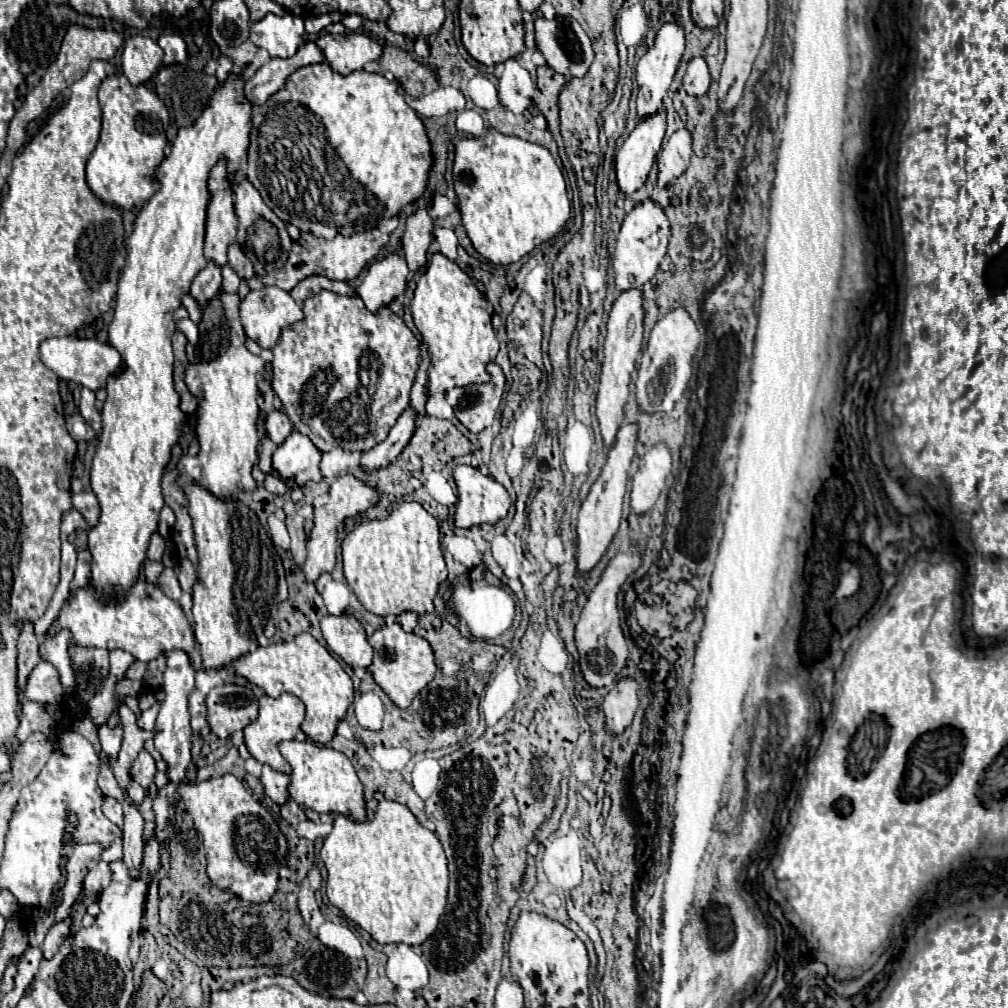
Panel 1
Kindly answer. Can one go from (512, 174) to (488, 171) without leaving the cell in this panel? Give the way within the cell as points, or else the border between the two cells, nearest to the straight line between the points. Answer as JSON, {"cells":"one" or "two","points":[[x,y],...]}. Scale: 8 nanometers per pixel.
{"cells":"one","points":[[509,167]]}

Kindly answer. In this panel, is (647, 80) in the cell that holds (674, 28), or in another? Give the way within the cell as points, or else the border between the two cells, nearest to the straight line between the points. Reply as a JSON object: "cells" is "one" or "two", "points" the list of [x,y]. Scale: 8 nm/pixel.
{"cells":"one","points":[[667,69]]}

